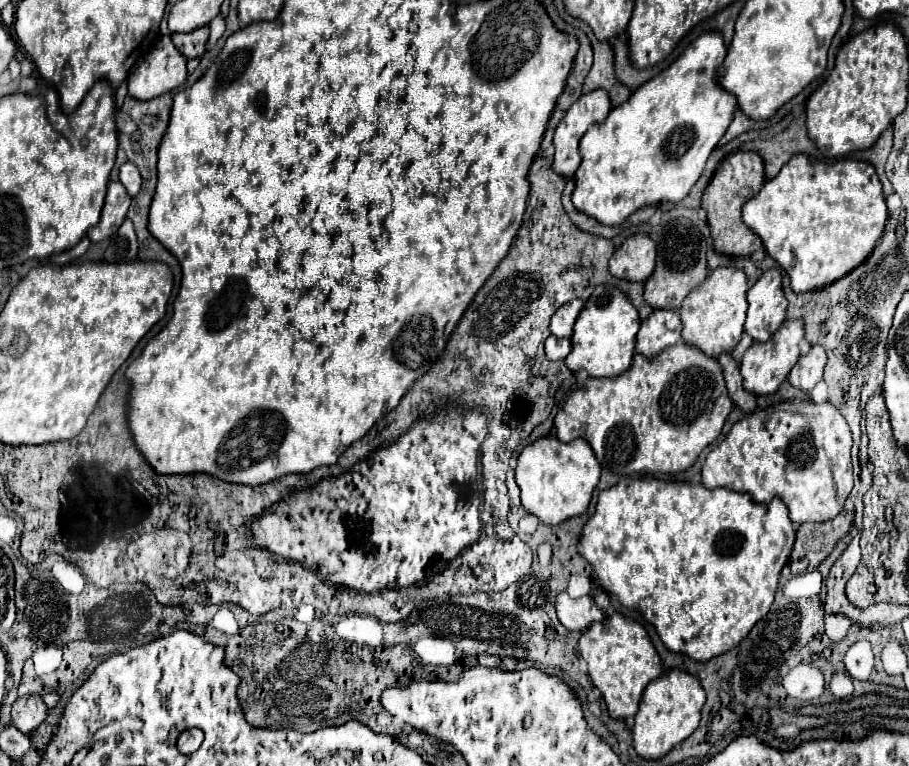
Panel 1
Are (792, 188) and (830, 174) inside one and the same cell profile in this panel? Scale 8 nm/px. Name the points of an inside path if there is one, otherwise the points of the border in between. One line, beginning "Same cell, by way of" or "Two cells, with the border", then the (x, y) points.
Same cell, by way of (814, 186)

